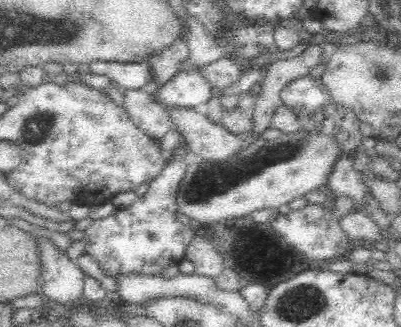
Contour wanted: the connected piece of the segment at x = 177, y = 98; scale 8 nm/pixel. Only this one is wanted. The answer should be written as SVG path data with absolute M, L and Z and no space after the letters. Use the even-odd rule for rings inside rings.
M194 68L178 71L160 91L160 97L171 105L197 108L213 97L212 83Z

